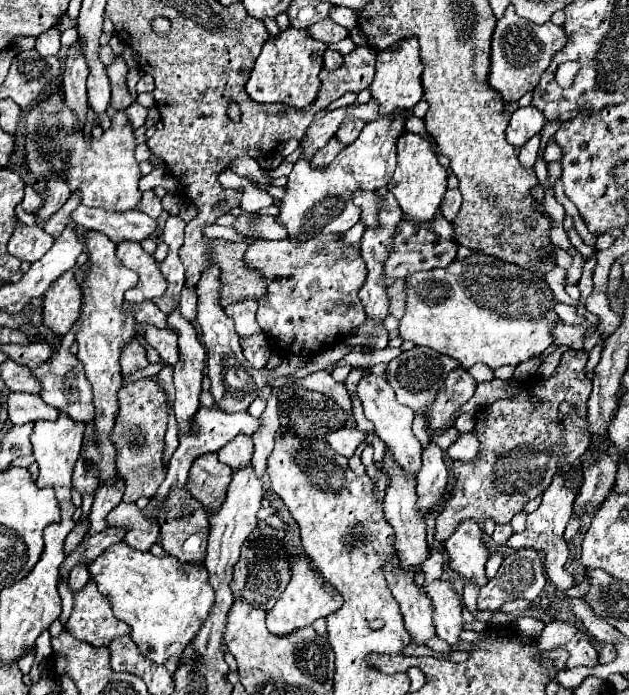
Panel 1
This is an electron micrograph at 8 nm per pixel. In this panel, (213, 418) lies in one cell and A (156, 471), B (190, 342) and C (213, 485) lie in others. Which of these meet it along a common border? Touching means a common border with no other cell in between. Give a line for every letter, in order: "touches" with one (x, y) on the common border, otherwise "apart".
A: touches (161, 483)
B: touches (192, 425)
C: touches (192, 464)

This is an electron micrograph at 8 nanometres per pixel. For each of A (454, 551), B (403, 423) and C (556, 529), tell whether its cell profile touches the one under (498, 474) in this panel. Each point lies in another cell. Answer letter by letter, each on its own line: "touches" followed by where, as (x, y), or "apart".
A: touches (459, 524)
B: apart
C: touches (551, 481)

